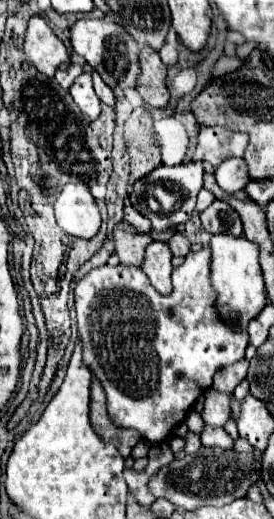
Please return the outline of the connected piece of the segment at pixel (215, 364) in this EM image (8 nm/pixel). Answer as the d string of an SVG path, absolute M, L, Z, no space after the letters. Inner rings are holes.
M210 247L190 253L184 263L174 269L172 283L174 291L170 295L160 295L150 285L142 267L102 265L92 269L74 291L84 363L104 387L110 419L118 427L138 429L140 435L152 443L166 441L194 407L196 399L212 387L214 373L244 359L248 347L248 333L226 327L218 315L218 293L210 283Z

